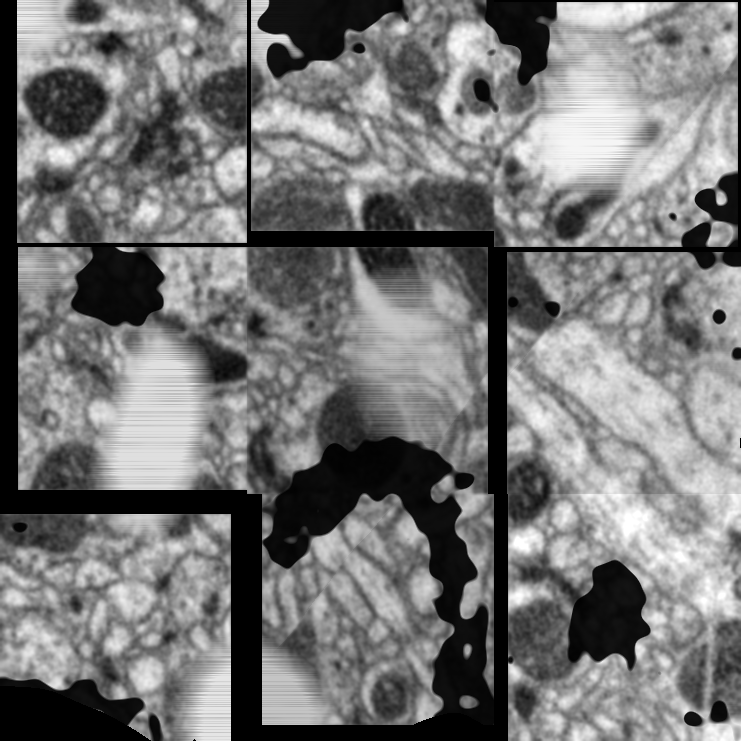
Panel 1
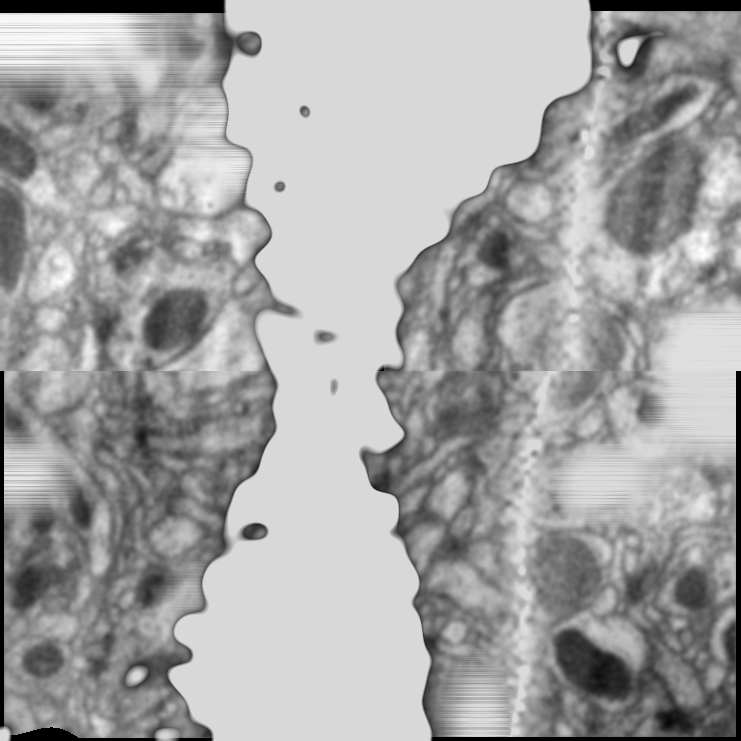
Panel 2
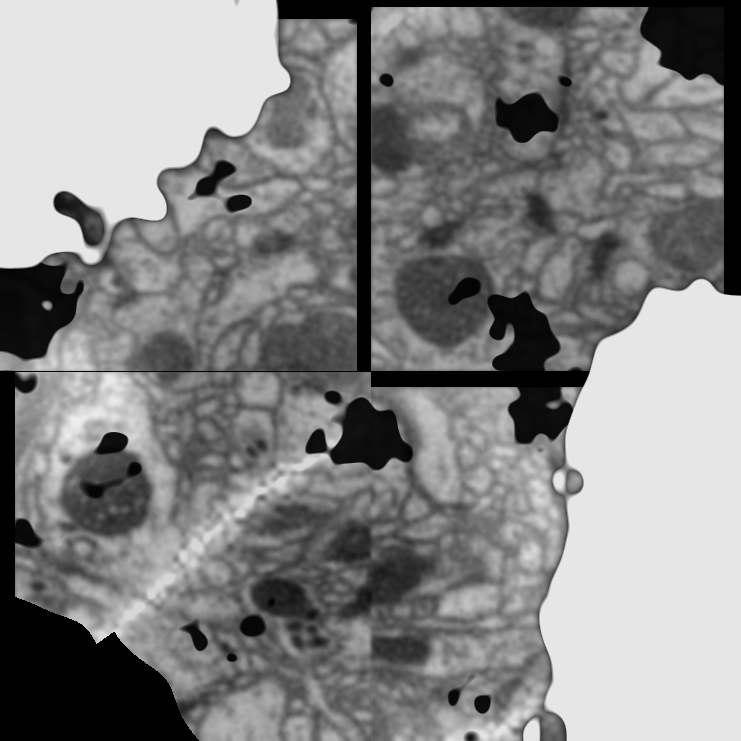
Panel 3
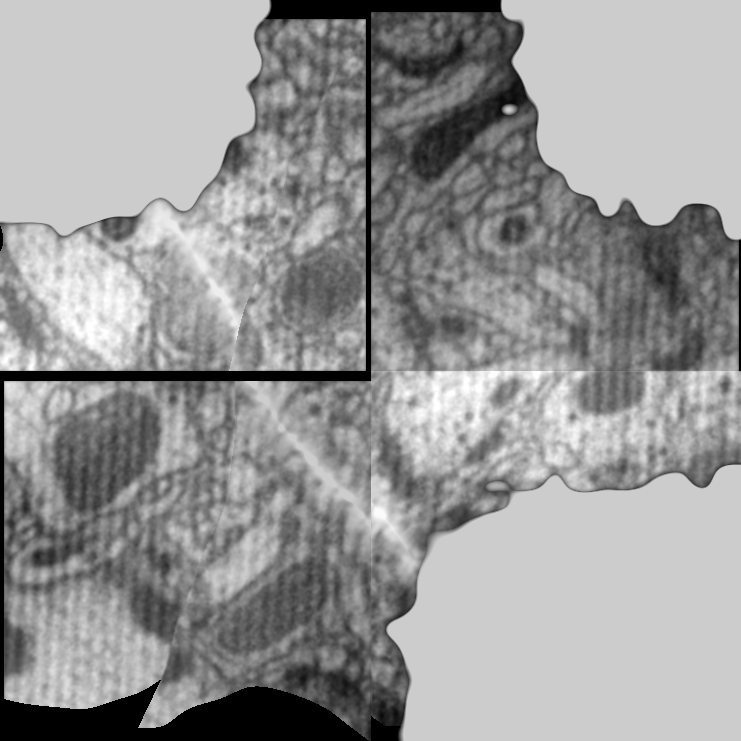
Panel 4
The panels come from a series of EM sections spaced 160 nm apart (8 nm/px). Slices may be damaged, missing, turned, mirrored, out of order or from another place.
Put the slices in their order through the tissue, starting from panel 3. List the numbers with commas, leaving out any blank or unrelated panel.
3, 1, 2, 4

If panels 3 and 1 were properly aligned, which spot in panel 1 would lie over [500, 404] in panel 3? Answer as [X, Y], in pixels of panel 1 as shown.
[690, 222]

